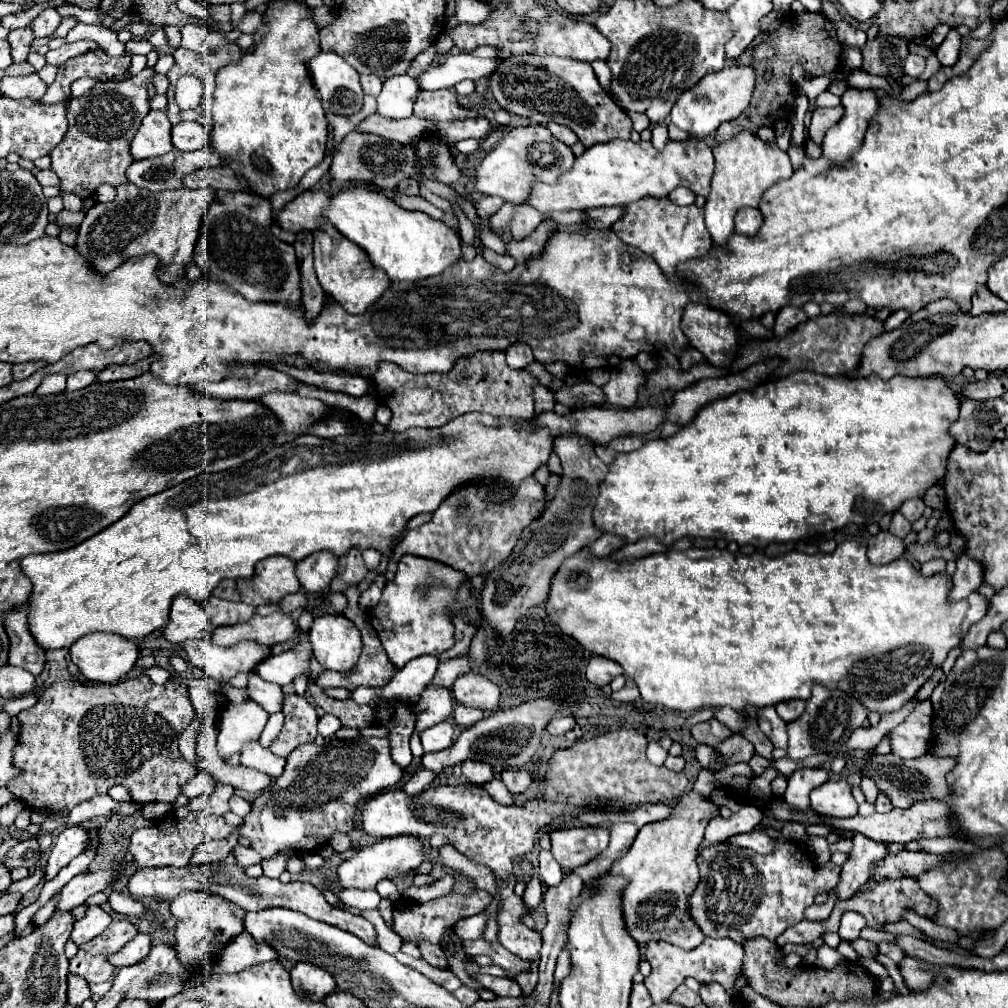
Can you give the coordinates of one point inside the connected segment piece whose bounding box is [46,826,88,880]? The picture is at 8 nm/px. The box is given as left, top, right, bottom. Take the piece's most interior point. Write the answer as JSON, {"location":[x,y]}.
{"location":[71,842]}

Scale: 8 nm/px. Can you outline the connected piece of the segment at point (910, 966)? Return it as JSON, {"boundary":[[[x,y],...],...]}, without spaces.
{"boundary":[[[905,956],[897,966],[911,992],[923,992],[927,990],[937,974],[935,971],[922,970],[916,959],[909,956]]]}

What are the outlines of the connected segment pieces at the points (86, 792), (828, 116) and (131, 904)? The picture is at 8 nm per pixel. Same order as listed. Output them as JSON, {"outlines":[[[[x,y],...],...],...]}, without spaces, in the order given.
{"outlines":[[[[138,676],[138,678],[128,678],[124,682],[118,682],[118,684],[94,684],[94,686],[80,684],[80,682],[74,682],[74,680],[56,680],[38,698],[38,702],[30,710],[22,710],[18,714],[18,720],[20,720],[20,736],[18,736],[18,744],[14,748],[14,764],[24,770],[24,776],[20,776],[16,780],[10,780],[8,782],[8,790],[16,798],[26,800],[30,804],[30,808],[40,810],[40,812],[46,812],[46,814],[48,812],[62,810],[62,808],[72,810],[76,804],[80,804],[84,800],[90,800],[96,794],[106,794],[114,784],[122,784],[124,788],[128,788],[132,800],[138,802],[138,804],[148,804],[148,802],[174,802],[176,796],[180,794],[180,786],[186,784],[196,774],[196,768],[190,762],[186,762],[184,756],[178,750],[178,738],[190,726],[192,716],[194,716],[194,708],[192,708],[192,700],[190,700],[190,694],[188,694],[188,686],[186,684],[180,684],[180,682],[174,682],[172,678],[168,682],[164,682],[164,684],[154,684],[148,676]]],[[[816,108],[812,114],[812,124],[810,124],[810,138],[820,144],[826,130],[832,128],[840,118],[844,116],[844,108]]],[[[111,889],[110,896],[108,896],[108,902],[112,906],[112,910],[120,914],[126,914],[126,916],[136,916],[136,918],[144,918],[144,906],[142,902],[134,900],[132,896],[124,896],[124,894],[118,894],[114,889]]]]}

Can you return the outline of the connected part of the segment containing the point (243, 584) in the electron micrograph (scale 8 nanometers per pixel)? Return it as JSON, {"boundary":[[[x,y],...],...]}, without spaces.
{"boundary":[[[272,556],[260,560],[260,564],[256,564],[254,576],[240,578],[236,584],[242,602],[252,606],[274,604],[286,594],[300,590],[300,582],[296,578],[296,562],[288,556]]]}

